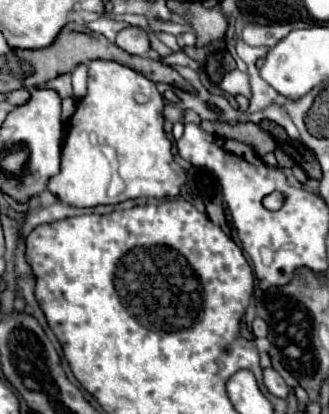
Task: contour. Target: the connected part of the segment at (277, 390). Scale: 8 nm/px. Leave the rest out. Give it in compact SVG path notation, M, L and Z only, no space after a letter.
M266 368L264 370L264 386L268 388L270 394L274 394L278 398L286 398L288 396L288 386L286 386L284 378L274 368Z

